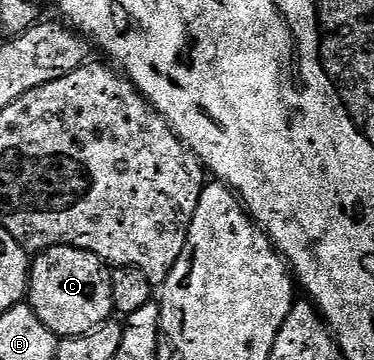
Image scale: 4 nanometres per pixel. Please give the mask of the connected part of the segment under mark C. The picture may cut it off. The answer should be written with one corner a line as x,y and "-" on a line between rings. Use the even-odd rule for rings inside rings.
70,245
40,250
29,267
27,304
58,339
87,335
114,316
110,266
95,254

